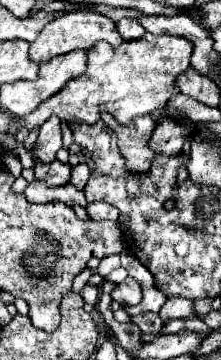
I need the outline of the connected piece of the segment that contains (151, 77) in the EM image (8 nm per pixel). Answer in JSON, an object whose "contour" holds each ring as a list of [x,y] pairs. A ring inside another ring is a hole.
{"contour":[[[145,34],[139,40],[123,42],[119,50],[113,50],[107,42],[99,42],[87,52],[87,70],[81,76],[71,78],[55,96],[47,98],[31,114],[17,118],[17,130],[25,128],[31,132],[53,114],[67,126],[95,124],[101,112],[111,114],[119,124],[129,124],[135,116],[165,108],[167,100],[179,92],[175,76],[191,66],[189,58],[191,42],[167,34]]]}

